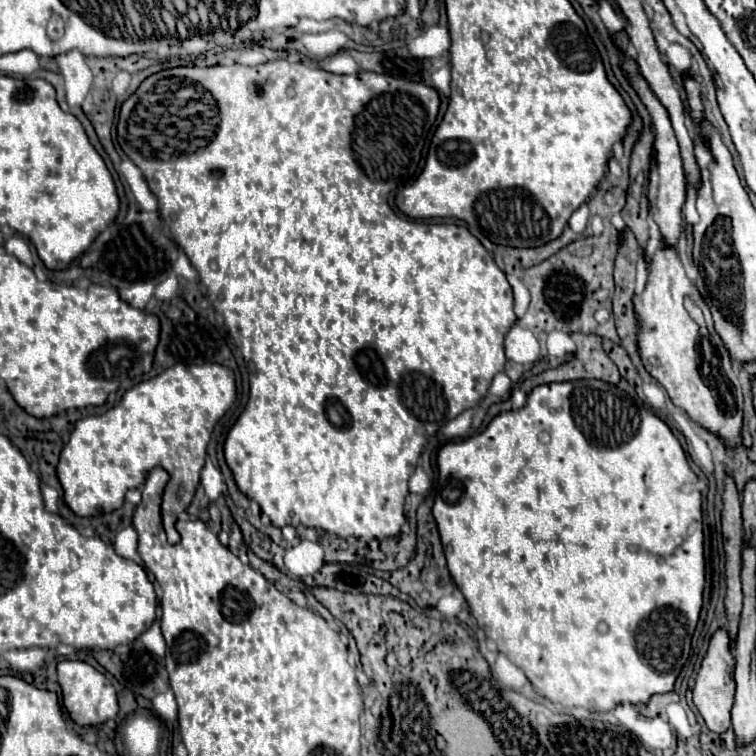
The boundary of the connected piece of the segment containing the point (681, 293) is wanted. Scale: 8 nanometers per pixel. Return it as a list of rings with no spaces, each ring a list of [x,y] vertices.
[[[662,247],[656,251],[656,255],[650,259],[648,265],[648,283],[644,293],[638,297],[634,297],[634,307],[636,307],[636,315],[638,315],[638,323],[640,323],[640,353],[642,353],[642,363],[646,367],[646,371],[668,391],[672,403],[680,409],[684,409],[692,421],[696,421],[700,427],[704,427],[708,433],[720,437],[720,441],[730,447],[736,449],[742,443],[742,415],[744,415],[744,401],[742,401],[742,391],[740,391],[740,381],[738,381],[738,373],[734,371],[734,365],[730,363],[730,359],[726,359],[726,349],[722,347],[722,339],[718,339],[718,333],[714,331],[712,325],[712,315],[710,309],[706,307],[706,303],[702,303],[702,313],[704,313],[704,321],[706,321],[706,329],[708,329],[708,339],[700,341],[700,327],[696,321],[692,321],[692,317],[688,315],[686,307],[684,307],[684,297],[700,297],[696,287],[690,285],[682,261],[678,255],[662,255]]]

